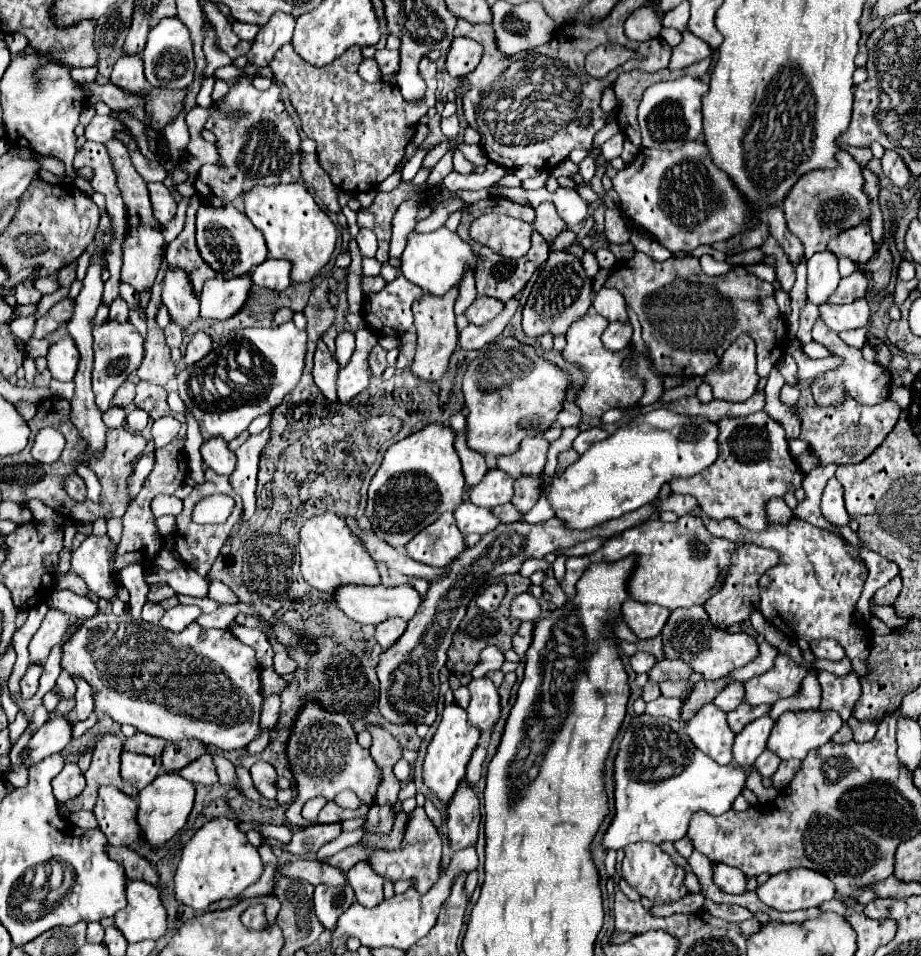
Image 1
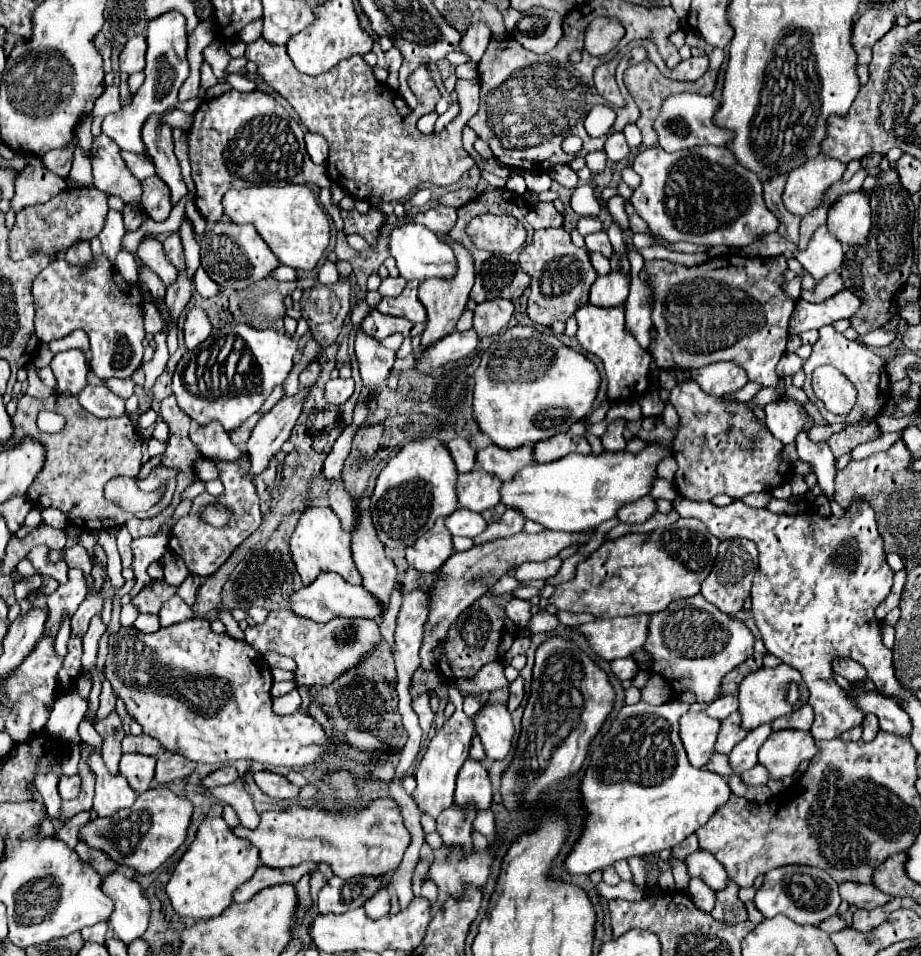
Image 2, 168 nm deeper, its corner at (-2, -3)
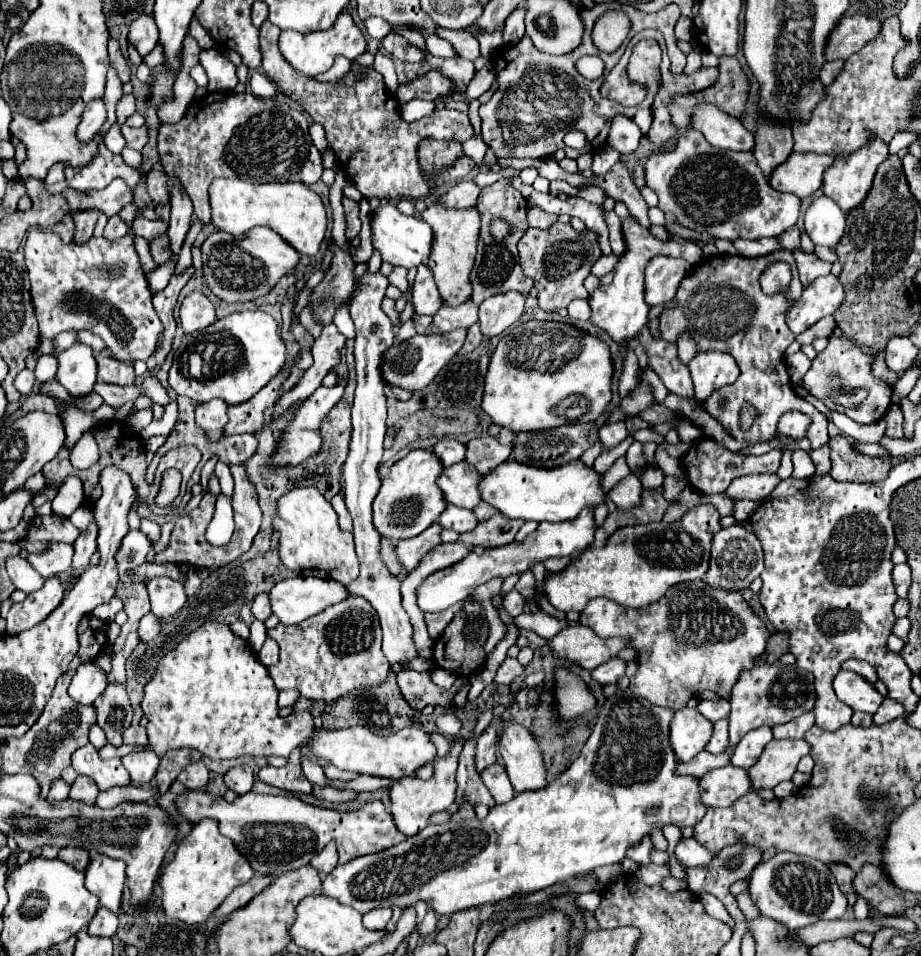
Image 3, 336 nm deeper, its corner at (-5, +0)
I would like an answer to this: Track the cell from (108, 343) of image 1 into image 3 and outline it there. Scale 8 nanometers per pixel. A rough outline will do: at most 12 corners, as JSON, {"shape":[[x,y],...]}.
{"shape":[[31,231],[43,339],[89,329],[147,361],[163,325],[131,233]]}

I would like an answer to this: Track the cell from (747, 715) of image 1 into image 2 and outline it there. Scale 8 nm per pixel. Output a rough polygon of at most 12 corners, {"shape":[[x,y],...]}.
{"shape":[[738,712],[722,720],[716,750],[730,754],[748,734],[738,726]]}

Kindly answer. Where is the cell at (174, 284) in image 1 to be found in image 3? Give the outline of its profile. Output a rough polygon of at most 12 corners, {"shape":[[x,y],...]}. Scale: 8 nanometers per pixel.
{"shape":[[135,217],[131,231],[149,243],[161,237],[168,223],[159,219]]}

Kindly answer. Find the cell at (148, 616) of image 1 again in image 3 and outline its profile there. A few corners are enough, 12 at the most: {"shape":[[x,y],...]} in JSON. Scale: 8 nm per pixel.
{"shape":[[153,613],[139,621],[141,641],[151,641],[161,631],[161,621]]}

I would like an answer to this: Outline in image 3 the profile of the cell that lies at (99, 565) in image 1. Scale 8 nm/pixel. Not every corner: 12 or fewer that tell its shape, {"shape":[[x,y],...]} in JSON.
{"shape":[[51,543],[41,555],[29,555],[29,563],[45,579],[69,571],[73,545]]}

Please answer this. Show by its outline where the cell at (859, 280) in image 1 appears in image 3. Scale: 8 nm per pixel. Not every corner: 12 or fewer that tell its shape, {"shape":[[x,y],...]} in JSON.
{"shape":[[795,249],[803,285],[831,273],[831,263],[819,261]]}

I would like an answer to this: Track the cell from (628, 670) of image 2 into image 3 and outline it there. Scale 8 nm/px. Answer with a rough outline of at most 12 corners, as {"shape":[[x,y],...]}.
{"shape":[[609,659],[593,669],[593,679],[617,683],[627,669],[627,661]]}

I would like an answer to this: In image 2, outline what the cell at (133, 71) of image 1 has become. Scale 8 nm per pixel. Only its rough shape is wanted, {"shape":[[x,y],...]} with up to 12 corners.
{"shape":[[132,36],[120,52],[120,72],[144,70],[146,38]]}

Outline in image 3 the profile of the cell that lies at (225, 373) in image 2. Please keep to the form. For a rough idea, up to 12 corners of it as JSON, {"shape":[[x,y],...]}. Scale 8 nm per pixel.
{"shape":[[231,313],[183,337],[169,385],[239,405],[283,369],[271,315]]}

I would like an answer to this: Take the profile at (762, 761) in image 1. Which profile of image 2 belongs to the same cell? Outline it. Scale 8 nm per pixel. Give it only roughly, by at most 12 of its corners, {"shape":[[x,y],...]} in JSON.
{"shape":[[756,764],[742,772],[746,786],[762,786],[768,782],[766,770]]}

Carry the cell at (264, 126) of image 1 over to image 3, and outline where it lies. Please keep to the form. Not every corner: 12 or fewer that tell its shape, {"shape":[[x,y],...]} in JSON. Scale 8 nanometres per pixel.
{"shape":[[249,91],[159,127],[169,187],[209,225],[209,183],[321,179],[303,111]]}

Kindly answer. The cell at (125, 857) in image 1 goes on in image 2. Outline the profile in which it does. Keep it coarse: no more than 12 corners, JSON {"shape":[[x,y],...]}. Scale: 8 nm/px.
{"shape":[[78,842],[74,850],[82,862],[106,876],[118,864],[106,854]]}

